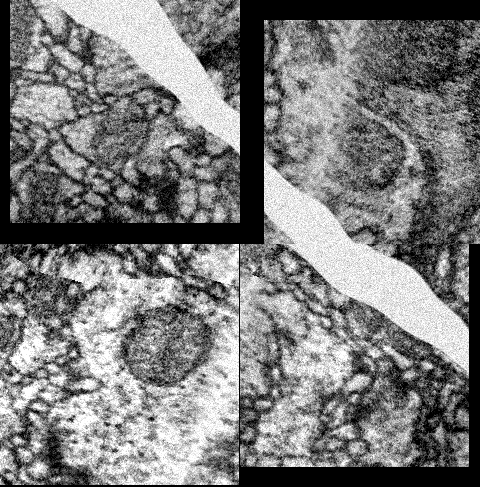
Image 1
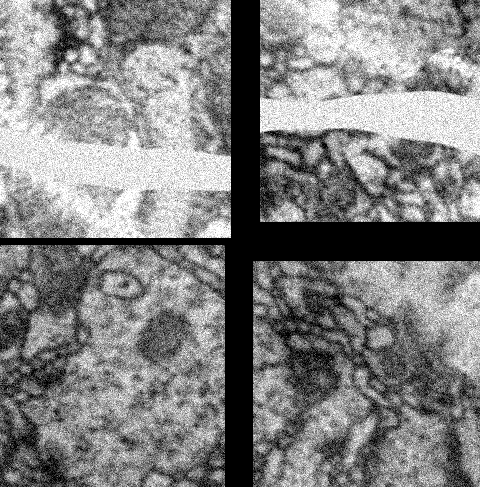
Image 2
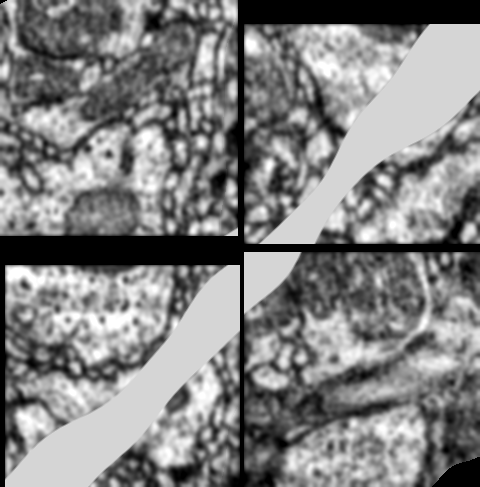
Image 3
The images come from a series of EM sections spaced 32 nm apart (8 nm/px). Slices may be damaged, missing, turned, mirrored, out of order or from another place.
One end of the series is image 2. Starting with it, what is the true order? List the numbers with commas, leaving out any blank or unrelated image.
2, 3, 1

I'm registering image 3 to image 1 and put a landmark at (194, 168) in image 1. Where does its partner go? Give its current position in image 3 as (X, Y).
(276, 198)

